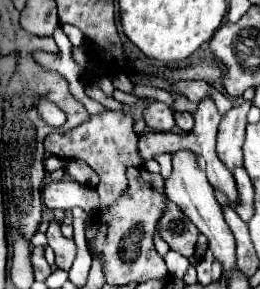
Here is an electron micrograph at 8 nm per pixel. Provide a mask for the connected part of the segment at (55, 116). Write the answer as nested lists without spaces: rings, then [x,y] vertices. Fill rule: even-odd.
[[[39,98],[37,102],[37,112],[39,116],[50,126],[58,128],[66,122],[67,114],[61,114],[61,108],[47,100],[47,98]]]

